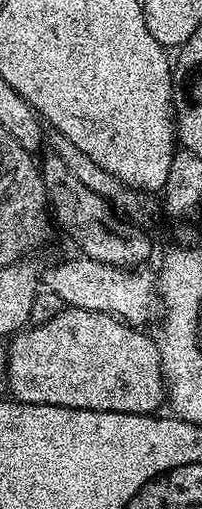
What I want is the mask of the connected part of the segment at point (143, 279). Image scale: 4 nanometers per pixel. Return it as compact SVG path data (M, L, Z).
M82 256L57 263L48 274L46 271L45 286L61 296L64 307L113 314L136 328L146 327L145 324L154 316L155 309L160 309L161 306L157 278L152 271L150 274L147 268L110 266Z

